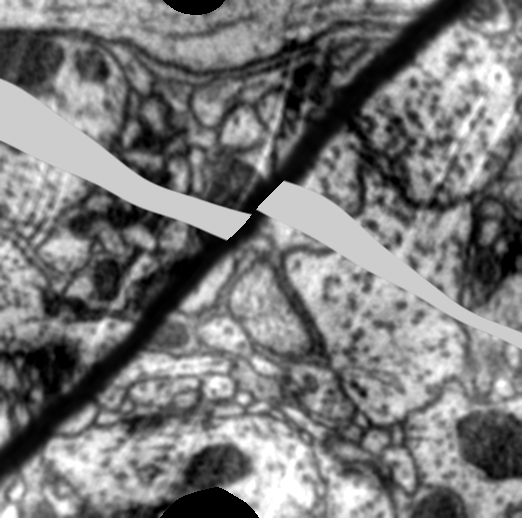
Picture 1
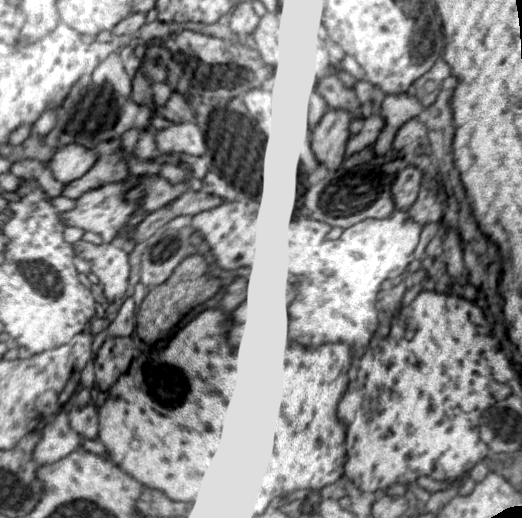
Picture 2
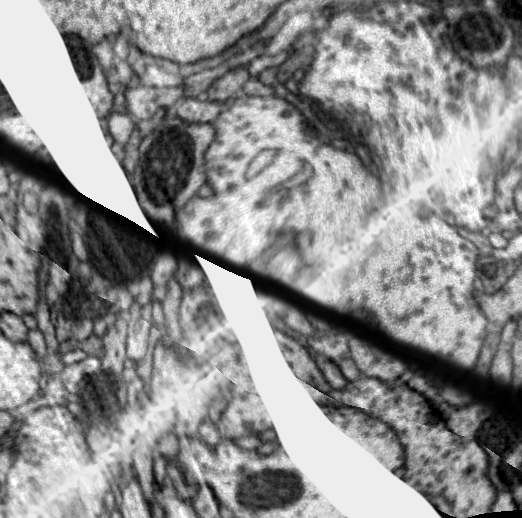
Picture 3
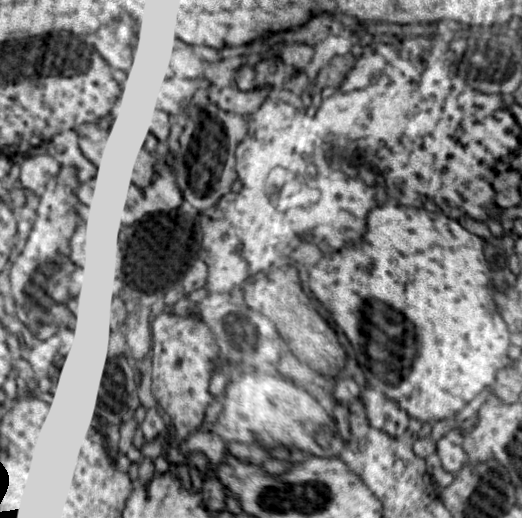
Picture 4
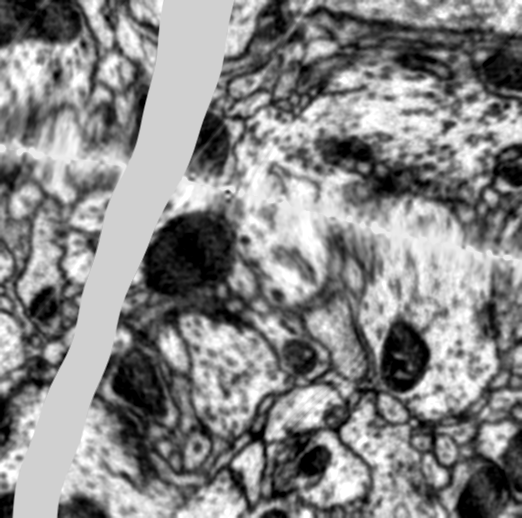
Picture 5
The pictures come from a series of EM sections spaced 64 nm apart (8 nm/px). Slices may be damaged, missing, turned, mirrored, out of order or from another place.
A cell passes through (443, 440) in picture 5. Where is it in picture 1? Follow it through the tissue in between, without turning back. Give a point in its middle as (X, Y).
(397, 457)

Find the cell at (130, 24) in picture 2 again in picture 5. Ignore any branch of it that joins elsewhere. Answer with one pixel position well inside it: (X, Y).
(2, 302)

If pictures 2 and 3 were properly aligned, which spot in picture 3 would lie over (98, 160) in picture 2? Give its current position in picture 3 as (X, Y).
(132, 402)

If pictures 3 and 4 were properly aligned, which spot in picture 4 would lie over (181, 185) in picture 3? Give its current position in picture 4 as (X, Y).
(217, 185)

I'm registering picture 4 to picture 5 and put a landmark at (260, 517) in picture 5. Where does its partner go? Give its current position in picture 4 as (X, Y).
(225, 516)

